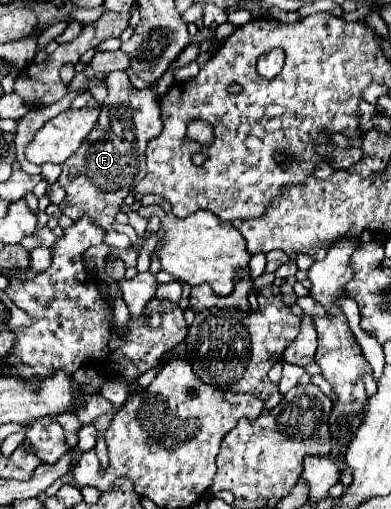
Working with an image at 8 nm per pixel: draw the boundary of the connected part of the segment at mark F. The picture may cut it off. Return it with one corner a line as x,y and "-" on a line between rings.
114,71
104,77
108,87
108,97
100,105
100,117
92,133
84,139
76,153
72,153
62,165
60,185
66,191
60,211
70,219
80,219
80,215
92,215
94,223
108,229
106,243
118,249
128,249
130,239
118,233
112,223
124,197
142,181
146,175
146,145
150,139
162,133
160,103
150,89
136,89
124,71

